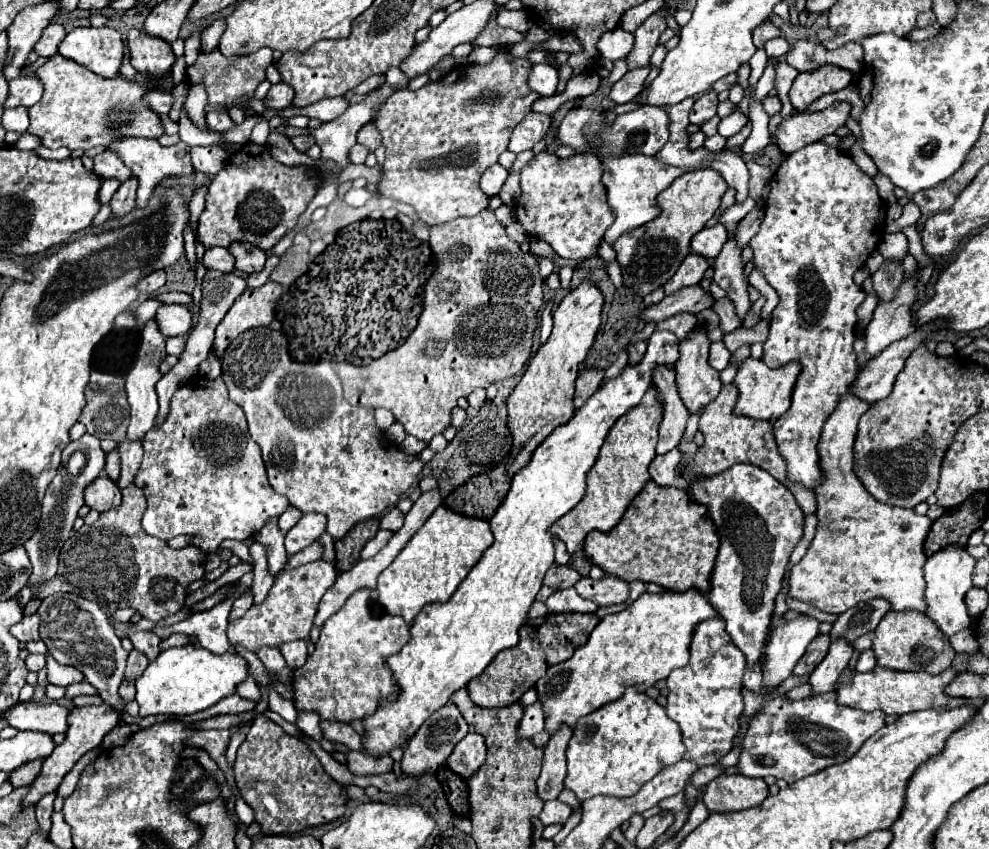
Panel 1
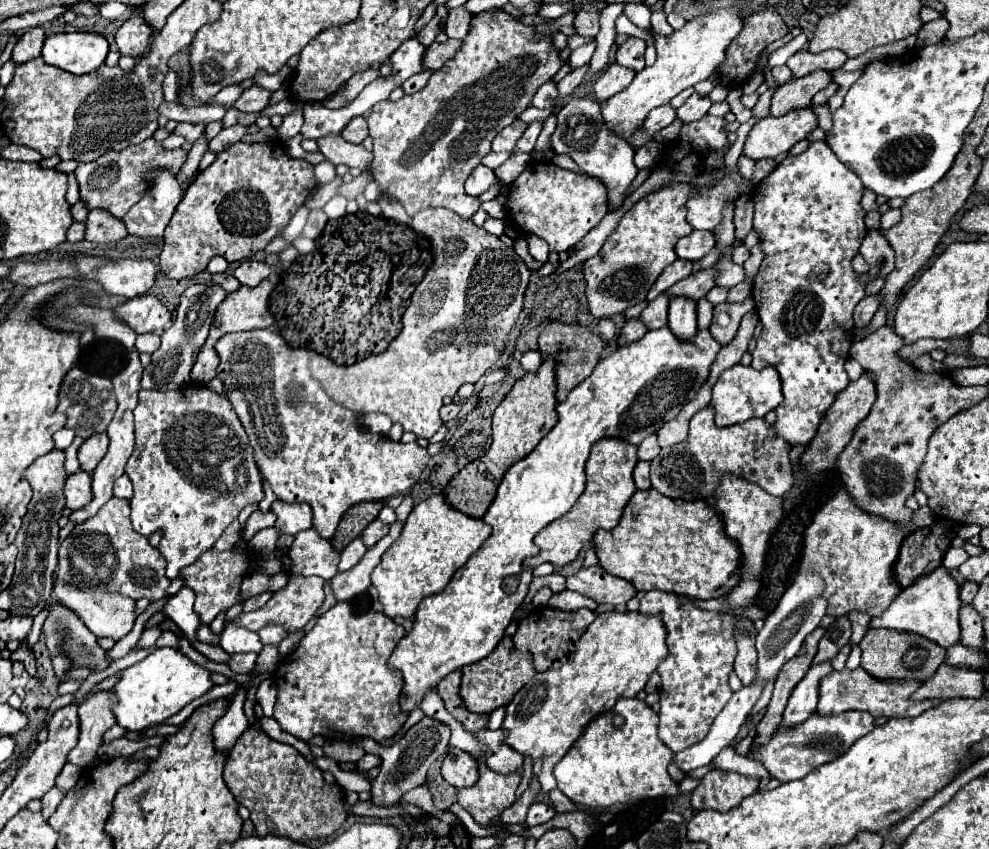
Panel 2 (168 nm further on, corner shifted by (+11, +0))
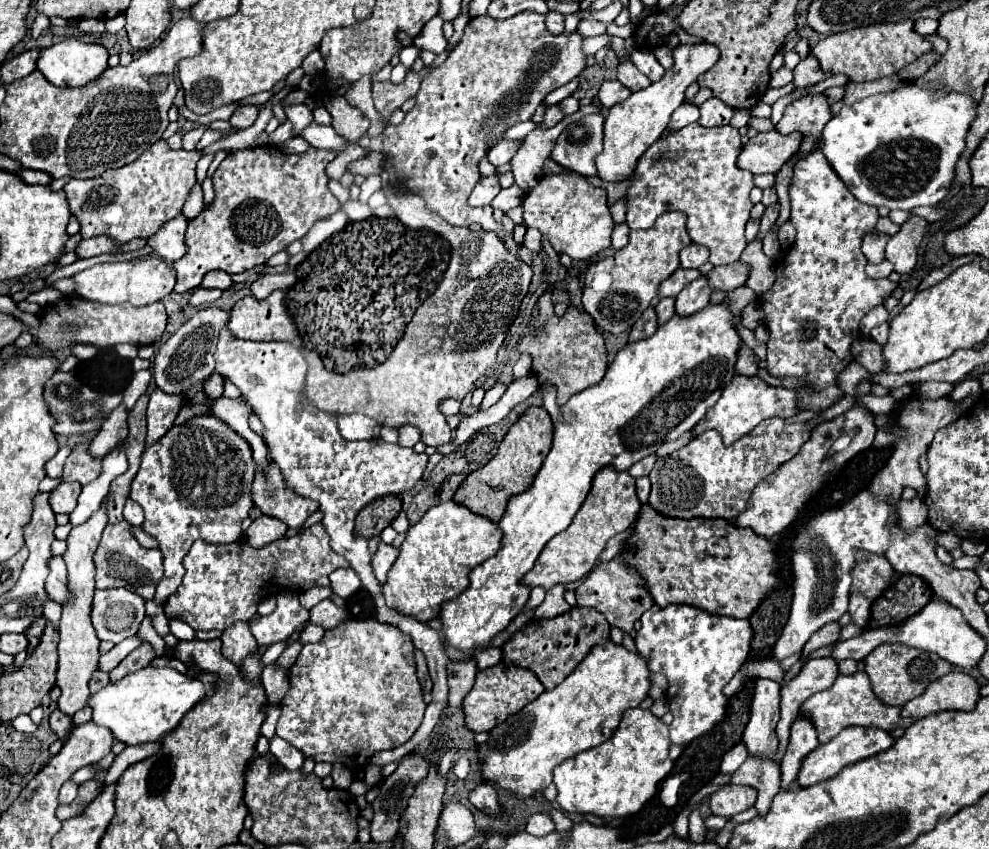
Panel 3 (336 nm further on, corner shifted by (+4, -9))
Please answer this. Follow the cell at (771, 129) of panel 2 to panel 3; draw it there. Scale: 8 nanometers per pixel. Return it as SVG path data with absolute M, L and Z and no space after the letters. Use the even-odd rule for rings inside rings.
M778 131L758 133L742 147L736 165L754 175L762 173L776 175L780 167L800 149L800 143L802 143L800 133L790 135L780 135Z

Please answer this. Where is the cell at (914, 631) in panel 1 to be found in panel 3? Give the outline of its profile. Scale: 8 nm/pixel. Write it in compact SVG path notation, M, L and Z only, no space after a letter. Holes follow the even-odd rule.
M886 643L886 645L876 647L872 651L872 655L868 655L864 659L864 665L866 665L866 673L870 677L874 695L882 703L896 705L896 707L902 707L910 699L922 695L924 689L932 681L936 681L936 679L940 679L940 677L944 677L952 671L952 665L946 659L940 659L930 651L914 649L914 647L908 647L908 645L902 645L902 643Z

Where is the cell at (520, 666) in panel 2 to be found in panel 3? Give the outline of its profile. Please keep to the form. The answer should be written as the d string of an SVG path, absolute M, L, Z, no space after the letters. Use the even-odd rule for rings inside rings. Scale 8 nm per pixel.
M498 663L490 669L478 671L476 683L474 683L472 691L464 697L464 703L462 703L464 723L472 733L490 731L498 723L506 721L510 715L518 713L524 705L534 701L542 691L544 691L544 685L536 679L536 675L532 675L532 671L524 671L516 665Z

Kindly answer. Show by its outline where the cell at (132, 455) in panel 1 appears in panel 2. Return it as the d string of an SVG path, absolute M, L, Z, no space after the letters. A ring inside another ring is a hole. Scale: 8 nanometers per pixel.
M127 474L115 480L115 488L113 488L113 494L115 494L115 496L119 496L119 498L131 498L131 496L133 496L133 484L129 482Z

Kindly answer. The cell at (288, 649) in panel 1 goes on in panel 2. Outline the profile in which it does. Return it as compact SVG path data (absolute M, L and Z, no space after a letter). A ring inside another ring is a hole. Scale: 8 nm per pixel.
M265 626L259 630L259 638L263 644L273 644L273 646L279 646L281 640L287 638L287 632L281 630L281 626Z

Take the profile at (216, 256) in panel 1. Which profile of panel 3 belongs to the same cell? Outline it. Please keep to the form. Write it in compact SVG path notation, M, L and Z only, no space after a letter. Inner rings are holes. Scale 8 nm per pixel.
M210 271L204 275L204 281L200 283L202 289L228 289L232 285L232 279L224 271Z

